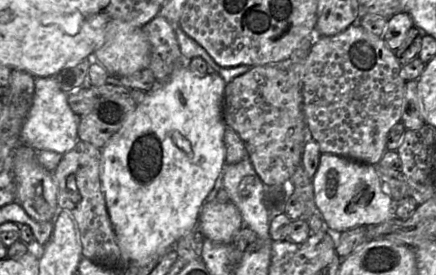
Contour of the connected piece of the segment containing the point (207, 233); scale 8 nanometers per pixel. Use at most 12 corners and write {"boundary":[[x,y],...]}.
{"boundary":[[213,200],[201,207],[196,229],[229,244],[242,227],[234,203]]}

